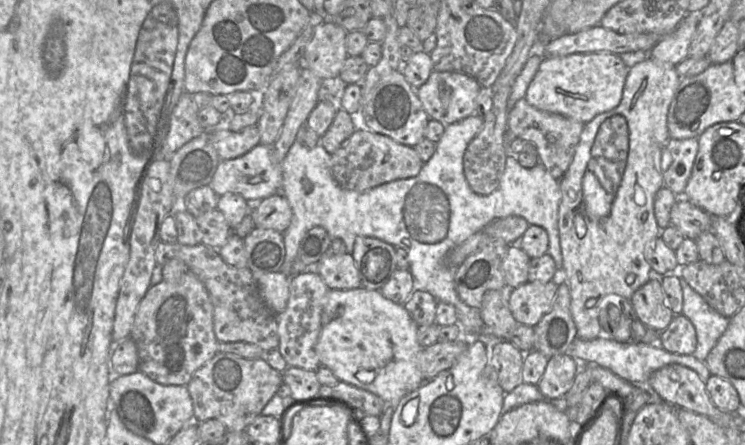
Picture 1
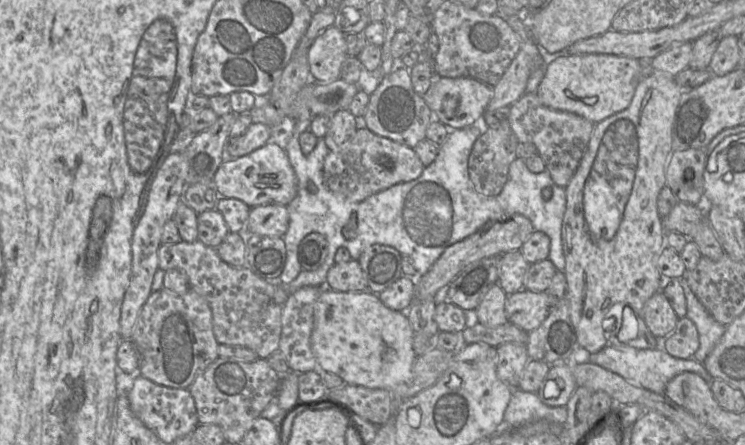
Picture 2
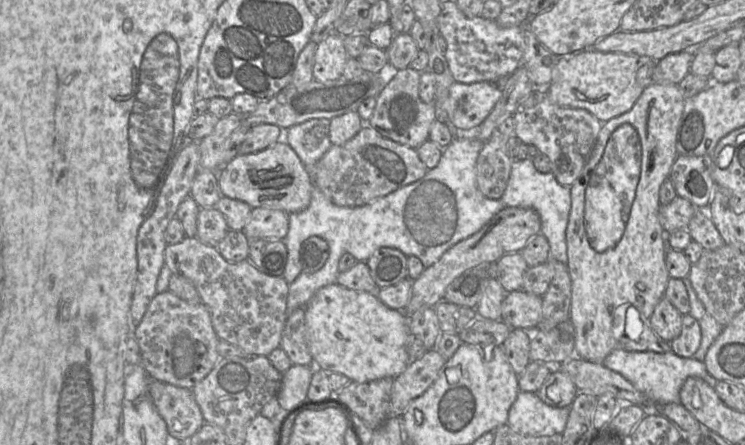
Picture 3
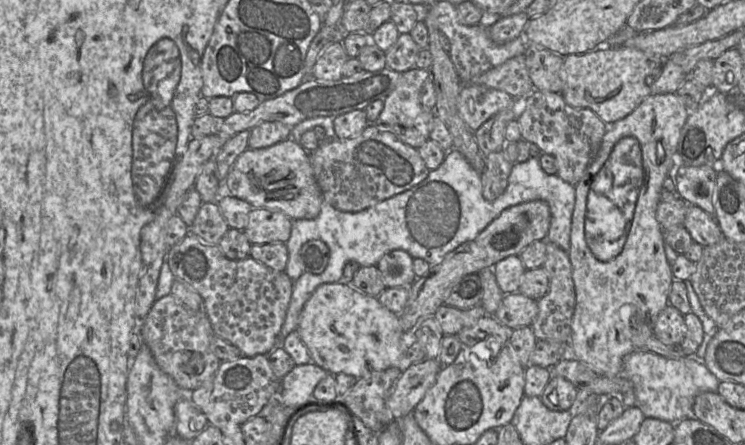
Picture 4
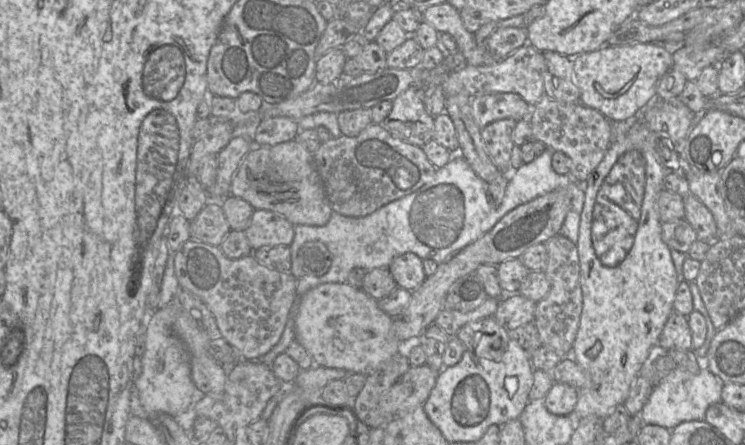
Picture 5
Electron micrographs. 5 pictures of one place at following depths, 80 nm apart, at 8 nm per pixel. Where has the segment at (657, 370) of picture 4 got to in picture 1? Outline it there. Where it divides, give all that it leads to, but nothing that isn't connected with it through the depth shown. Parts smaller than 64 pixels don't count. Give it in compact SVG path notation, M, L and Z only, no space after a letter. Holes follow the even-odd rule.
M605 336L593 340L583 340L577 337L570 346L569 354L581 364L598 364L633 385L646 385L655 371L670 364L680 364L692 369L704 382L711 376L705 361L700 361L693 355L670 353L659 345L617 343Z

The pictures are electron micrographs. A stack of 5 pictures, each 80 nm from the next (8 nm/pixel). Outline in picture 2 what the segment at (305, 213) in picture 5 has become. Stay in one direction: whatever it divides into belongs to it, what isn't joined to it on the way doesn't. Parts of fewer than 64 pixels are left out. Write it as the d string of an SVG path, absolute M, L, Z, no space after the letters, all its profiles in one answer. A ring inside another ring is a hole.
M273 142L248 155L226 158L217 169L213 181L220 198L239 199L251 208L266 204L288 206L298 190L297 178L286 151Z

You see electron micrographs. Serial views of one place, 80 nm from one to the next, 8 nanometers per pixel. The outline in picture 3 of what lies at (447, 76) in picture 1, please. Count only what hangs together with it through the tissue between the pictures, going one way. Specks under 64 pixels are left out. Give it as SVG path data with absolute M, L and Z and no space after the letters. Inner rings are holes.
M454 82L443 104L448 125L456 133L473 133L491 113L501 97L499 85L490 82Z

